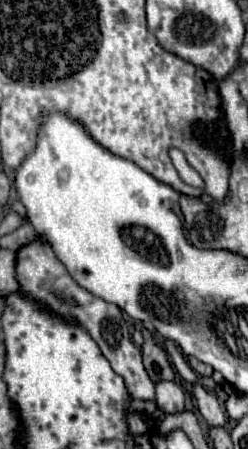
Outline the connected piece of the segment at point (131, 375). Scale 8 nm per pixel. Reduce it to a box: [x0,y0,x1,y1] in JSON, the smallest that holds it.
[16,237,154,399]

